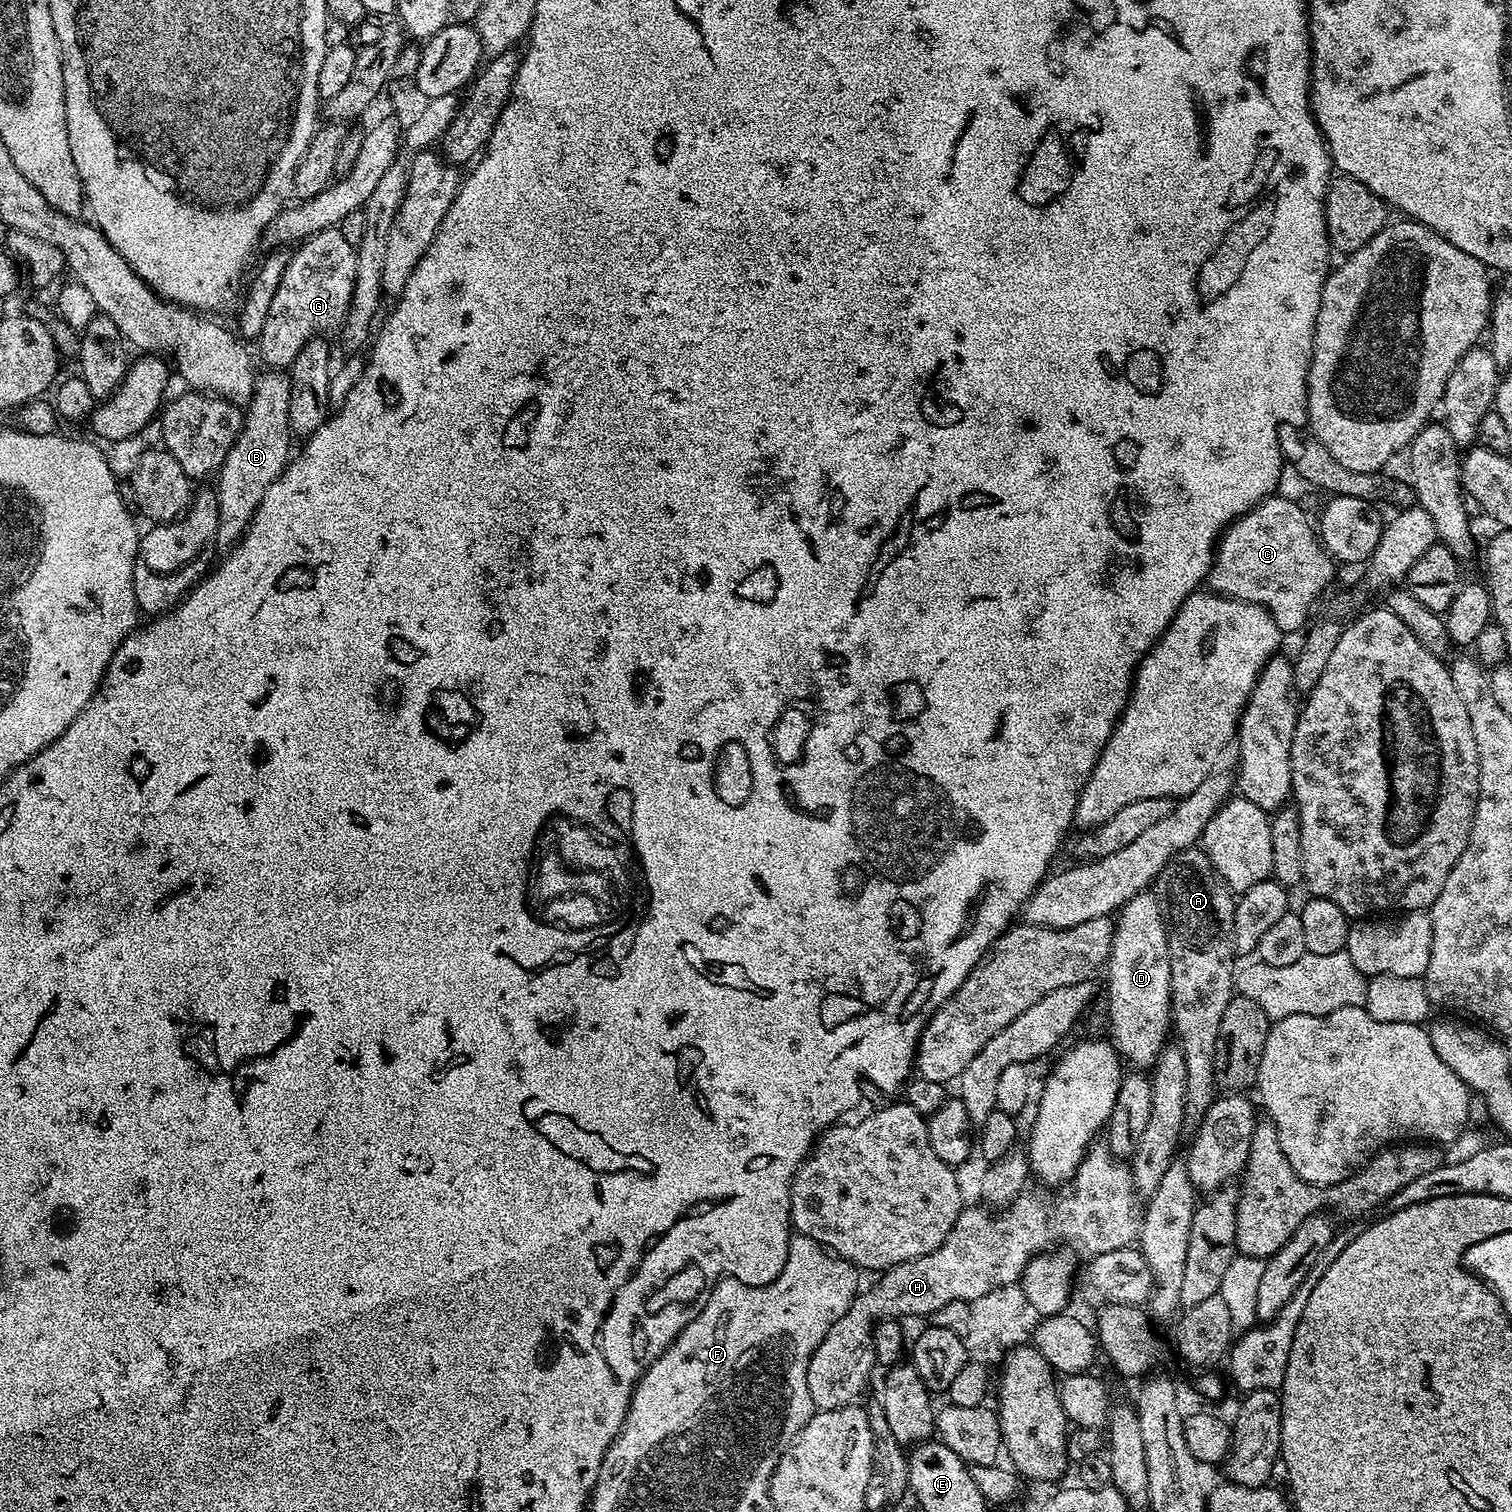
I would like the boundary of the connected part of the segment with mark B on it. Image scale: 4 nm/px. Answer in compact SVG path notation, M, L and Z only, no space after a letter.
M261 371L255 377L252 396L246 403L242 430L234 446L230 446L230 454L226 454L214 480L214 491L218 498L217 549L228 550L240 543L240 537L248 529L248 523L254 518L266 490L288 467L288 447L294 443L289 422L290 378L287 371Z

